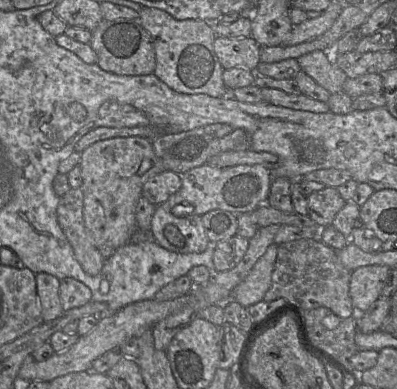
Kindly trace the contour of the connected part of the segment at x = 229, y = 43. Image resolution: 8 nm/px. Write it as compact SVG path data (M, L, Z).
M217 36L213 47L224 69L243 67L255 71L260 63L261 46L251 36L239 39Z

